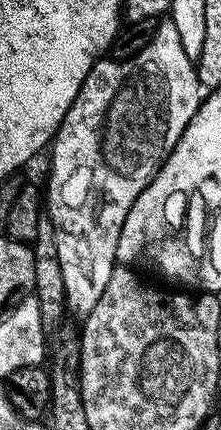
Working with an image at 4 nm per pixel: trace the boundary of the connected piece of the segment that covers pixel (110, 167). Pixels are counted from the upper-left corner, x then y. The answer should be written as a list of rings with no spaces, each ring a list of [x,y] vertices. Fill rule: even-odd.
[[[167,21],[167,23],[163,23],[160,25],[159,28],[156,29],[156,31],[153,31],[153,34],[150,36],[150,39],[153,41],[153,45],[149,45],[149,49],[145,49],[145,55],[143,55],[143,59],[141,59],[141,63],[139,63],[139,67],[143,67],[149,75],[131,75],[131,67],[127,67],[127,69],[123,69],[121,73],[119,73],[119,77],[117,77],[117,73],[115,73],[115,67],[109,67],[109,57],[100,57],[96,59],[93,66],[91,66],[91,72],[87,74],[85,77],[85,81],[81,85],[81,89],[77,93],[74,100],[71,102],[71,107],[67,110],[67,115],[64,116],[63,122],[61,124],[61,130],[58,132],[57,135],[57,142],[54,144],[55,147],[55,192],[51,195],[51,217],[49,217],[50,222],[53,224],[53,232],[56,237],[56,243],[57,243],[57,257],[60,258],[60,265],[61,265],[61,273],[65,273],[65,281],[64,281],[64,289],[69,289],[69,293],[67,295],[66,299],[66,307],[68,309],[68,312],[71,312],[72,309],[79,309],[79,317],[86,317],[87,314],[93,309],[93,305],[97,305],[97,301],[101,297],[101,293],[105,289],[105,285],[109,285],[109,277],[111,276],[111,272],[115,269],[117,263],[116,263],[116,257],[115,257],[115,250],[117,249],[117,241],[119,240],[119,234],[121,233],[121,229],[125,225],[125,217],[129,213],[129,209],[133,205],[133,201],[137,201],[137,197],[141,193],[141,189],[145,189],[149,185],[149,181],[152,179],[154,175],[156,175],[157,172],[159,172],[159,166],[161,166],[162,163],[164,163],[165,160],[169,157],[169,153],[173,150],[173,148],[177,145],[177,141],[181,137],[181,133],[185,133],[185,129],[189,125],[189,121],[194,117],[194,115],[197,113],[197,109],[199,108],[200,102],[201,102],[201,94],[199,95],[199,91],[201,92],[201,84],[199,82],[199,77],[193,77],[193,73],[197,70],[197,67],[189,67],[189,61],[190,59],[185,59],[185,52],[181,51],[181,45],[185,42],[184,37],[177,37],[177,33],[179,32],[179,28],[175,26],[174,22]],[[129,75],[131,75],[131,79],[133,79],[133,85],[137,85],[137,87],[133,87],[131,89],[131,83],[129,83],[129,89],[121,89],[119,87],[119,83],[117,83],[117,79],[129,79]]]

